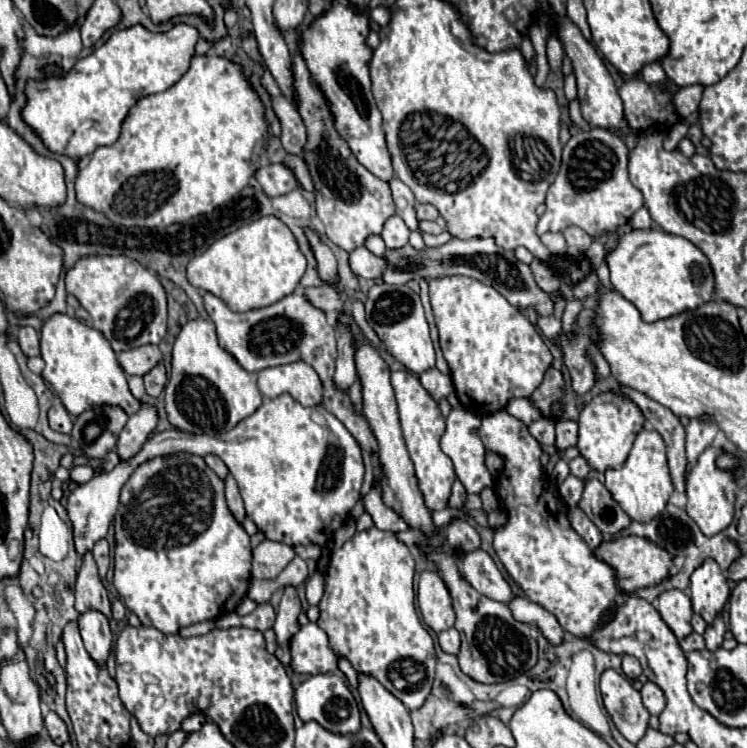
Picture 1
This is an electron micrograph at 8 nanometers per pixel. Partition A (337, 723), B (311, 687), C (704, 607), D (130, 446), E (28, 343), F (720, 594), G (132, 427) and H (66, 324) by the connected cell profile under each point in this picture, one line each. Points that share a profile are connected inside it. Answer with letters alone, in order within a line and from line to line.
A B
C F
D G
E
H

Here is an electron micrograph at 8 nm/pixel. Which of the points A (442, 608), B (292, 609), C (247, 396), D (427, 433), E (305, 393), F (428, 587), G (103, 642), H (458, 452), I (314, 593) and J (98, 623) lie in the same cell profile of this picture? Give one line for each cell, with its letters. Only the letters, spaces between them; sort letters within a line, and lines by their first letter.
A F
B
C
D
E
G J
H
I

